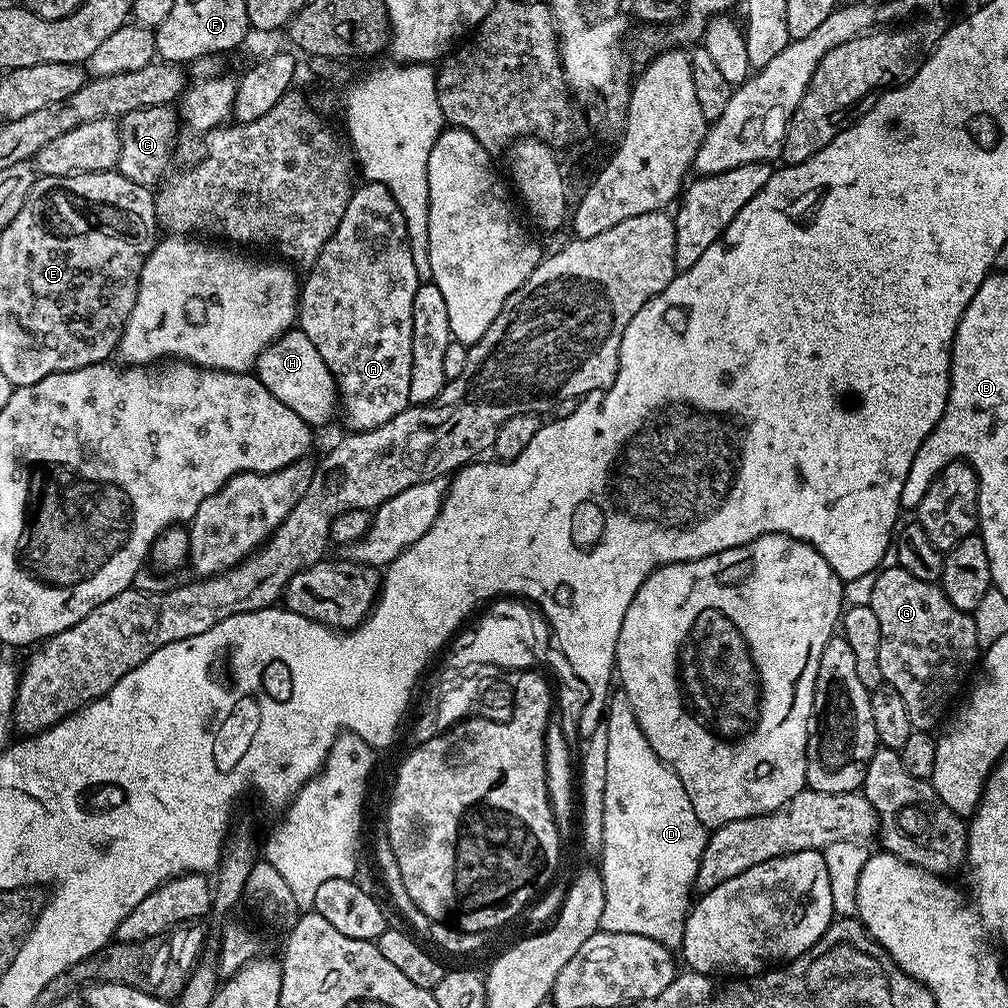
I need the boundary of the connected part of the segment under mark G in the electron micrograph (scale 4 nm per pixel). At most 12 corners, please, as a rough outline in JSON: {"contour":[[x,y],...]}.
{"contour":[[881,567],[884,683],[932,732],[982,649],[939,583]]}

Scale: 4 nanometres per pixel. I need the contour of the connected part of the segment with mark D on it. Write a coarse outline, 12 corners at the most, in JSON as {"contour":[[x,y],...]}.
{"contour":[[623,695],[600,927],[684,943],[709,829]]}

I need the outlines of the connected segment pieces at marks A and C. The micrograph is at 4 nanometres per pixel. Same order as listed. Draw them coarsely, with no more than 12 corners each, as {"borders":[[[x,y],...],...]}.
{"borders":[[[386,186],[298,292],[352,432],[410,407],[421,284]],[[167,104],[119,117],[115,171],[143,188],[165,179],[177,109]]]}

